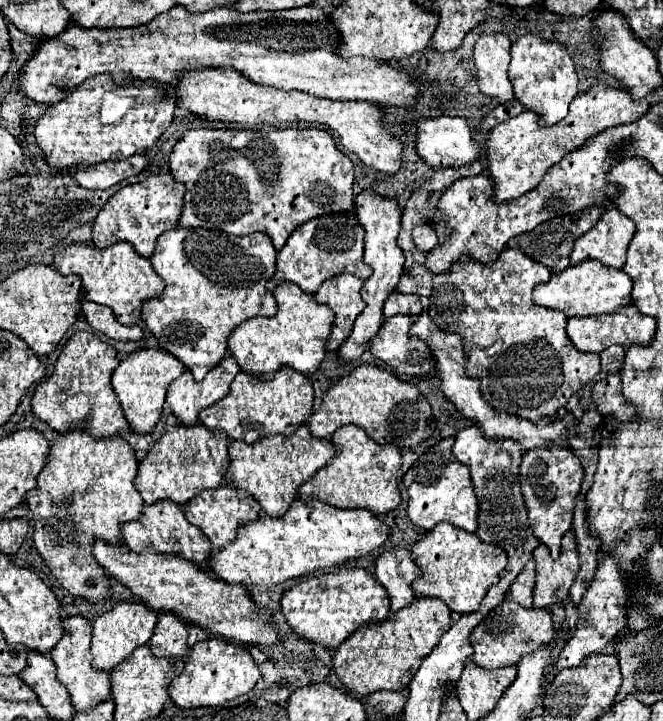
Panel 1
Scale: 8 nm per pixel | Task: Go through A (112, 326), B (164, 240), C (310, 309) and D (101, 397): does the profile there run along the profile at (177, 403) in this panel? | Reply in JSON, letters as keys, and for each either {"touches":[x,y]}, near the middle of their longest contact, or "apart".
{"A":"apart","B":{"touches":[207,373]},"C":{"touches":[235,360]},"D":"apart"}

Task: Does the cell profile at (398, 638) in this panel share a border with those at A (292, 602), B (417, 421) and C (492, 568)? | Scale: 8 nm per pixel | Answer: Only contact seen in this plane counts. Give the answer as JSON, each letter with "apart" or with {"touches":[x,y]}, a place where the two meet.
{"A":{"touches":[360,628]},"B":"apart","C":{"touches":[437,597]}}

